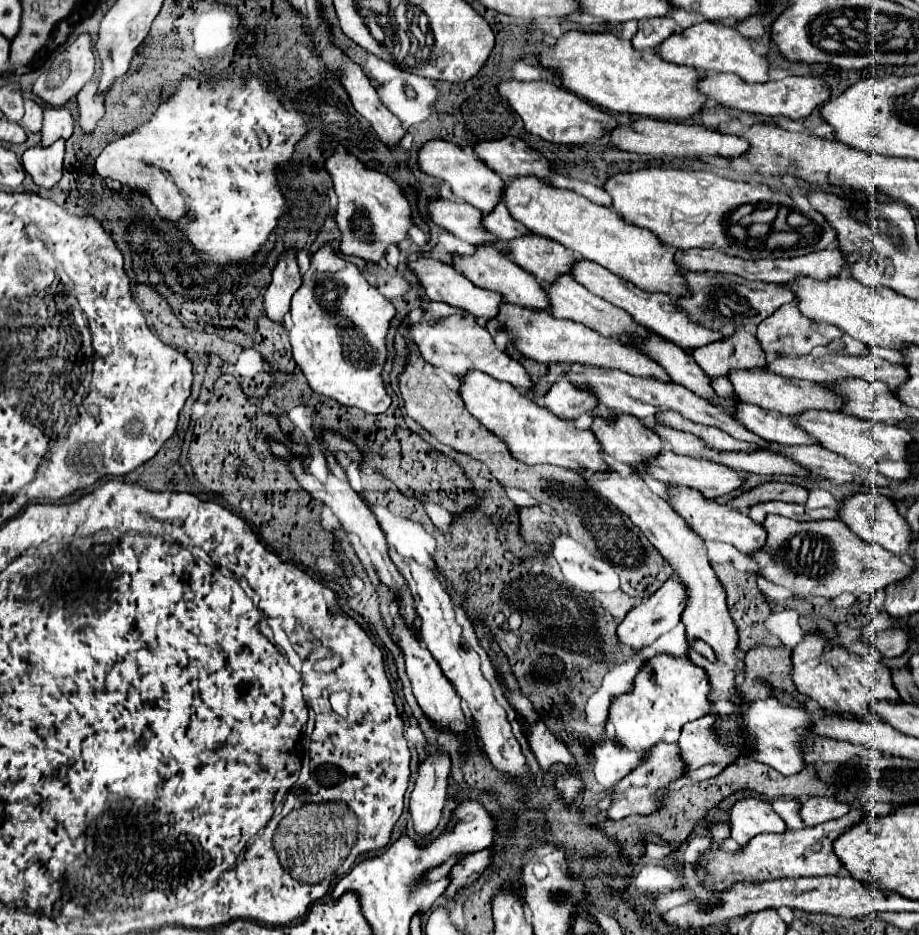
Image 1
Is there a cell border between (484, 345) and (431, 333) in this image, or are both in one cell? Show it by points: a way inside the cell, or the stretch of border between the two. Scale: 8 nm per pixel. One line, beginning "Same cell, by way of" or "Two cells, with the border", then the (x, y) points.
Same cell, by way of (458, 338)

